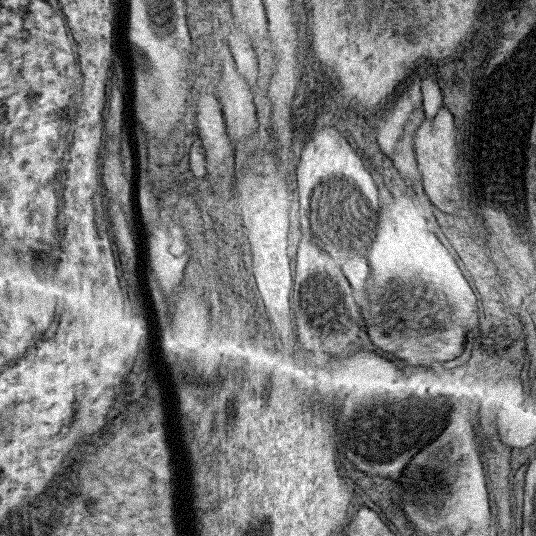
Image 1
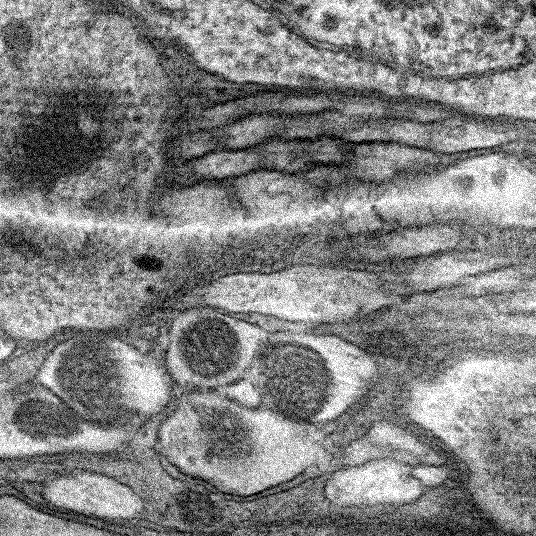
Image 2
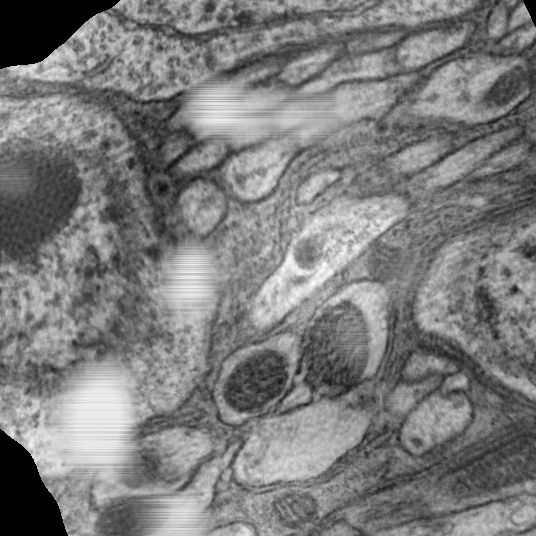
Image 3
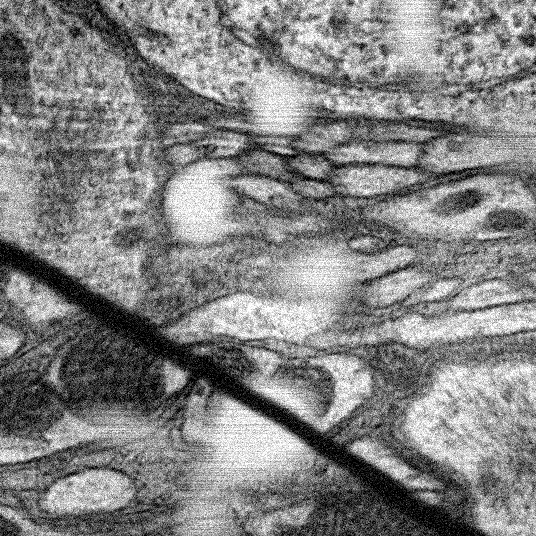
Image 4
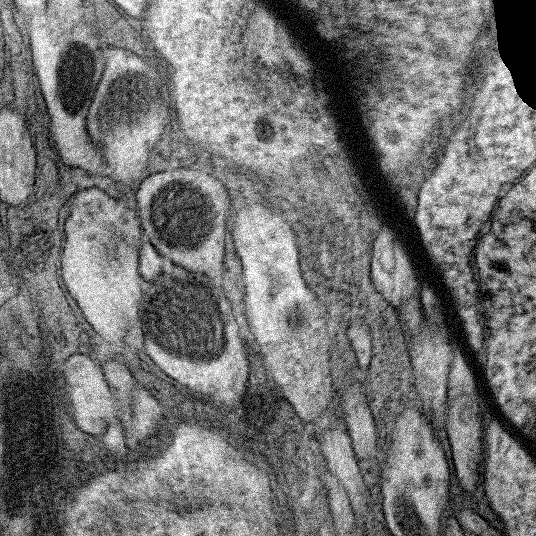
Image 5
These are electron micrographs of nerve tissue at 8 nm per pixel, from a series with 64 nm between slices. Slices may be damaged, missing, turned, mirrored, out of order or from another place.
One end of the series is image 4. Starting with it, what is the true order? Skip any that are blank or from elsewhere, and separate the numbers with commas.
4, 1, 2, 5, 3

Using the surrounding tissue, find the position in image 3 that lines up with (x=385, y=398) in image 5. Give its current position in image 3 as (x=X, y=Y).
(x=377, y=144)

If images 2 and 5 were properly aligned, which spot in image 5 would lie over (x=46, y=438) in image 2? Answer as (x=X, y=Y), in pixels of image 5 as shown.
(x=59, y=84)

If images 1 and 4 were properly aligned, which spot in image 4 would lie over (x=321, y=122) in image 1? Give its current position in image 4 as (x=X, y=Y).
(x=377, y=376)

